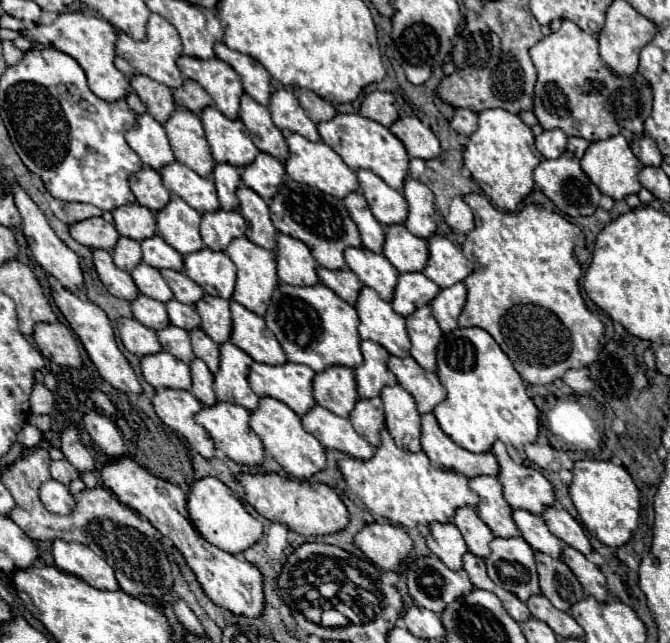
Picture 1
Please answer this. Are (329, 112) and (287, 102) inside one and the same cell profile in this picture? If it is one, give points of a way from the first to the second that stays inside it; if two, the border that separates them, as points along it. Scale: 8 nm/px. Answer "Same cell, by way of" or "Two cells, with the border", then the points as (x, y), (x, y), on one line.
Two cells, with the border (295, 91), (299, 103), (307, 112), (309, 119), (313, 123), (318, 124)

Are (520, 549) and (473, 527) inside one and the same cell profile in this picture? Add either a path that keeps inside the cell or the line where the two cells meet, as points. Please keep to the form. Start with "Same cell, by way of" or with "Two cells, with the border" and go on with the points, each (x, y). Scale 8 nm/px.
Two cells, with the border (485, 560), (487, 557), (490, 557), (490, 544), (491, 541), (495, 539), (496, 536)

